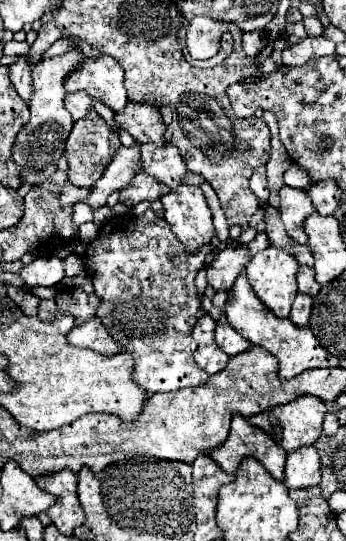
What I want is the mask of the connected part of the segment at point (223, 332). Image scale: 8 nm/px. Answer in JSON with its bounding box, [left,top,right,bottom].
[216,314,250,356]

